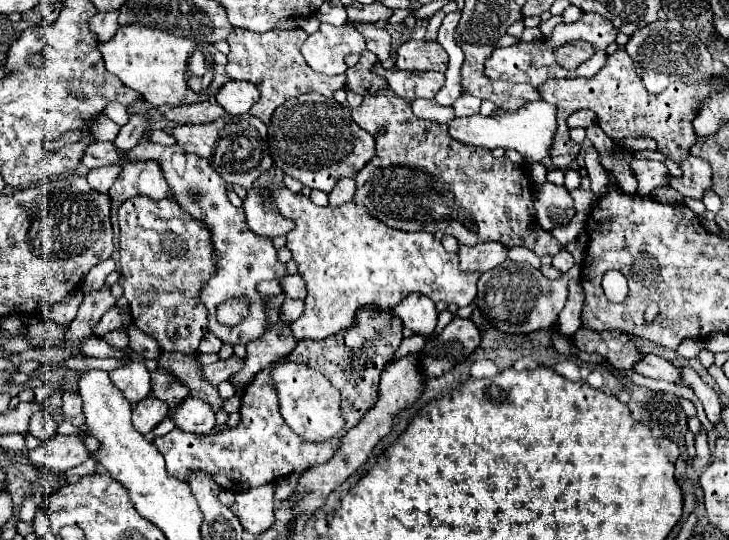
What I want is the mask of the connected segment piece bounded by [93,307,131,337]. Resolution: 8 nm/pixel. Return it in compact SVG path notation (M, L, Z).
M111 307L101 319L99 323L93 327L93 335L95 337L103 337L107 331L115 331L115 329L127 329L131 323L131 315L129 313L121 313L117 307Z

